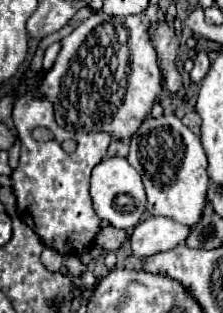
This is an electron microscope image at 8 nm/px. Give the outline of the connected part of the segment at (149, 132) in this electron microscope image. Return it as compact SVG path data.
M161 115L157 119L147 117L137 133L131 137L131 149L127 161L143 177L147 193L147 211L151 215L169 217L181 225L195 225L207 205L207 155L197 135L181 123L175 115Z

